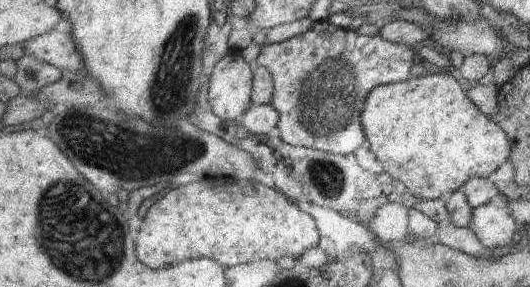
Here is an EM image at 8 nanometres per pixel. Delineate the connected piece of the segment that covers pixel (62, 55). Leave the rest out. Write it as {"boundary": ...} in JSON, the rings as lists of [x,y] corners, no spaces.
{"boundary":[[[50,29],[40,36],[21,42],[25,54],[53,64],[61,70],[84,70],[81,52],[70,33]]]}

